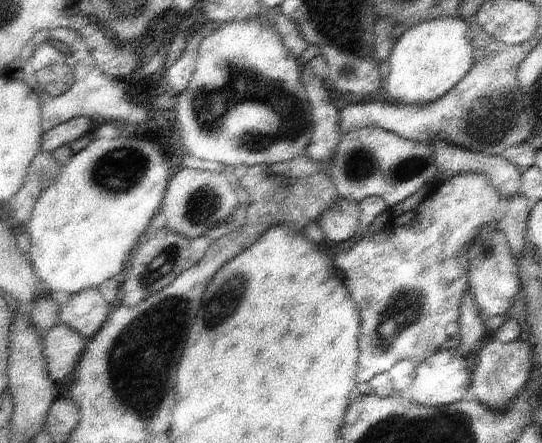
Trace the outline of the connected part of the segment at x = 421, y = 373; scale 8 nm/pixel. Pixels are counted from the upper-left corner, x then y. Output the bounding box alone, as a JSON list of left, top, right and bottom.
[408,349,472,407]

